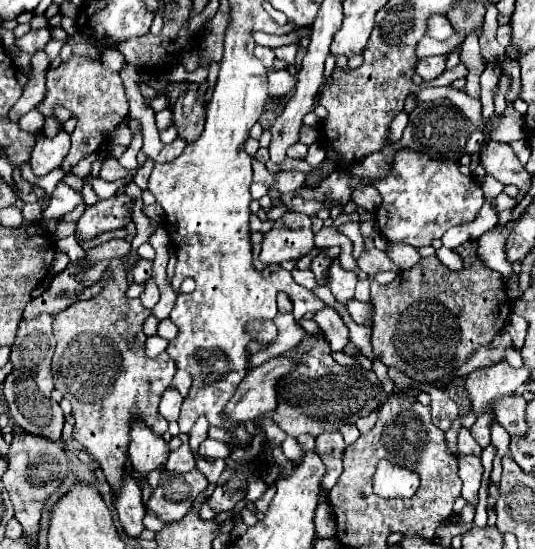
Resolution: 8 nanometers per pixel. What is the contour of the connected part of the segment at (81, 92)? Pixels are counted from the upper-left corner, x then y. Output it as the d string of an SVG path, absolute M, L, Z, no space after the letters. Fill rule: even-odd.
M72 54L68 60L60 62L58 68L48 70L48 92L44 104L40 104L40 108L36 110L42 112L44 116L52 116L52 110L56 106L68 108L78 118L78 126L70 134L72 148L62 164L62 168L68 174L72 172L72 166L76 166L84 156L96 152L110 136L110 132L116 128L116 124L120 124L128 116L128 100L120 74L104 68L100 58L90 58L90 56Z

